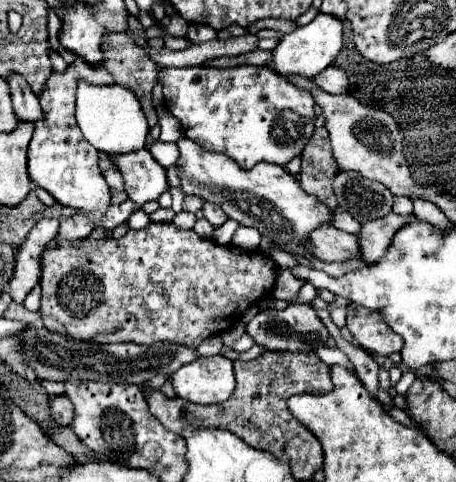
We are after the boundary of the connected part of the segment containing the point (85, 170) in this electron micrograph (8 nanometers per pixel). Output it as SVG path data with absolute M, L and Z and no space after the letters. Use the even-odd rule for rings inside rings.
M79 57L75 59L73 65L67 67L65 73L53 73L49 77L39 97L45 119L35 123L35 133L29 143L29 179L35 185L43 187L47 193L51 193L53 199L65 207L103 215L107 207L111 205L111 193L109 193L109 185L99 173L99 167L97 167L99 157L95 147L91 147L83 139L75 123L75 91L77 91L79 79L87 79L89 83L95 83L95 85L115 83L111 73L107 73L105 67L102 65L89 67Z

